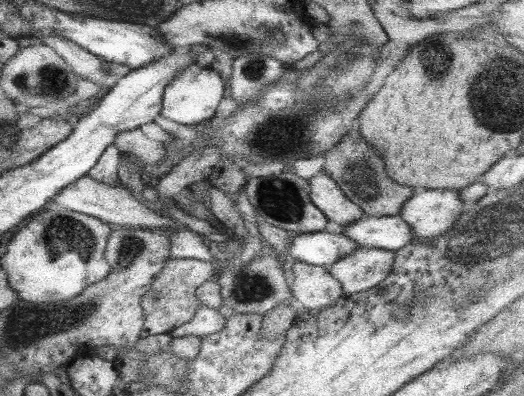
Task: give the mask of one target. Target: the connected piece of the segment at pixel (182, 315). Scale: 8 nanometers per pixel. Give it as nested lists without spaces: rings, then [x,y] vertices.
[[[168,258],[164,267],[158,272],[158,275],[152,279],[150,287],[140,295],[140,308],[144,314],[142,329],[140,329],[139,337],[148,337],[148,335],[156,335],[156,333],[169,333],[174,327],[186,323],[192,315],[196,305],[199,305],[198,298],[194,297],[194,289],[213,279],[213,273],[216,267],[209,261],[200,261],[197,259],[172,259]]]

